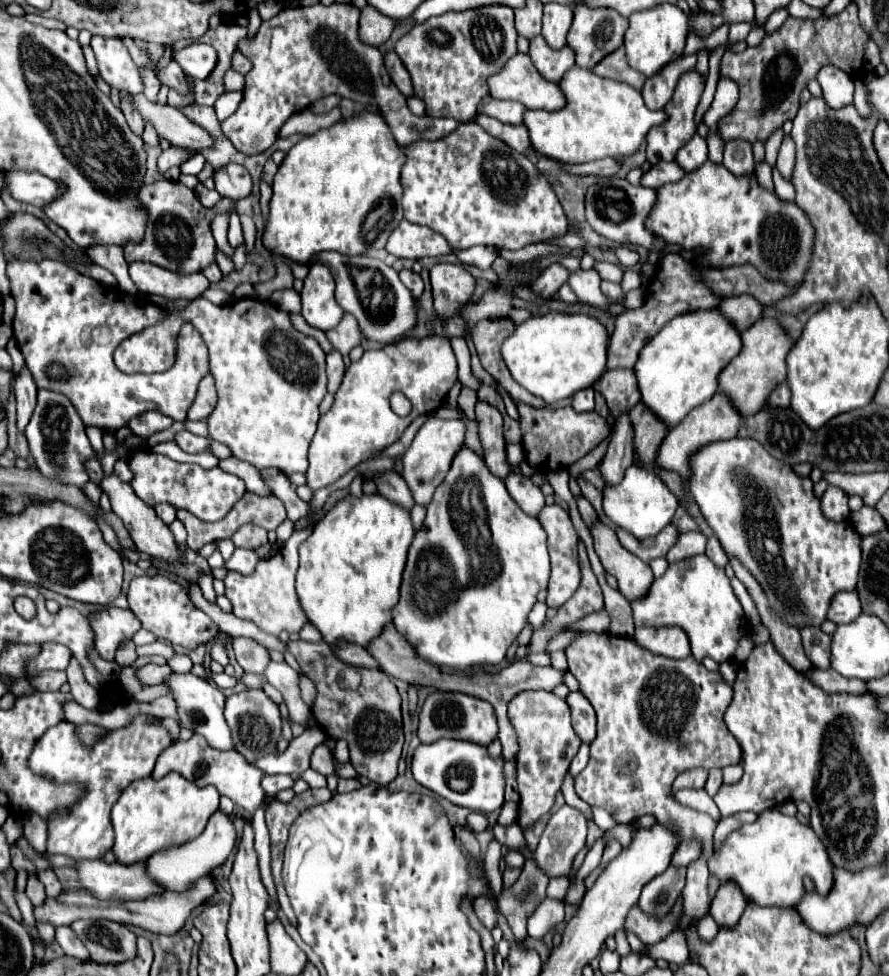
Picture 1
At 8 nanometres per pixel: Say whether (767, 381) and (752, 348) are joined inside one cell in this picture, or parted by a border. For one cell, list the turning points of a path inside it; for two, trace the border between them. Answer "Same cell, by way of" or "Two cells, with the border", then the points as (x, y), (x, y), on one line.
Same cell, by way of (761, 365)

